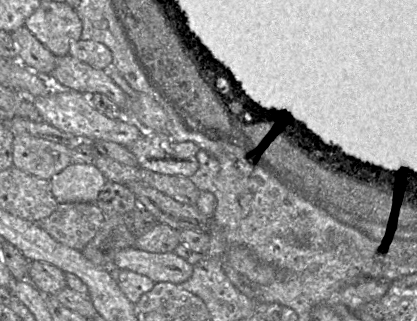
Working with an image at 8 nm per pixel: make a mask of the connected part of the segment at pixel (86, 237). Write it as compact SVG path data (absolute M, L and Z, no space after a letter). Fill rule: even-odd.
M95 203L58 204L50 216L39 224L56 241L81 251L97 234L106 216Z

